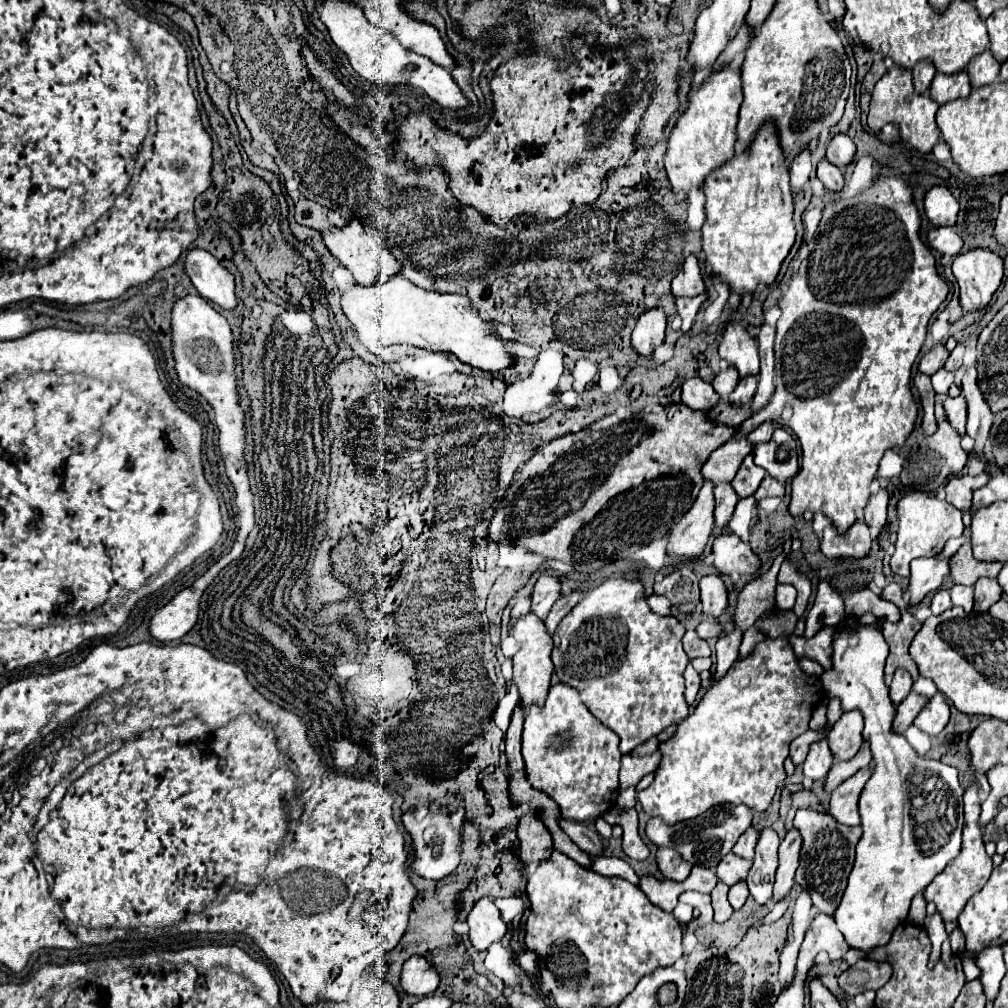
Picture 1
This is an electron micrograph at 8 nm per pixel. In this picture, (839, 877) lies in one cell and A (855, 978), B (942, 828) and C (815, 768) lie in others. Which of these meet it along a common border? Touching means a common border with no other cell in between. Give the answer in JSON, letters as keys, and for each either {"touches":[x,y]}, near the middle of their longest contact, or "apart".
{"A":"apart","B":{"touches":[851,868]},"C":"apart"}

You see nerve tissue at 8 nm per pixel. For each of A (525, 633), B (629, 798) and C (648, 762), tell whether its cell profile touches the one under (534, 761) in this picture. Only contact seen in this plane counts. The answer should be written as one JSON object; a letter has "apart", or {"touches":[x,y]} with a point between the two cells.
{"A":{"touches":[543,702]},"B":{"touches":[616,797]},"C":{"touches":[618,771]}}

